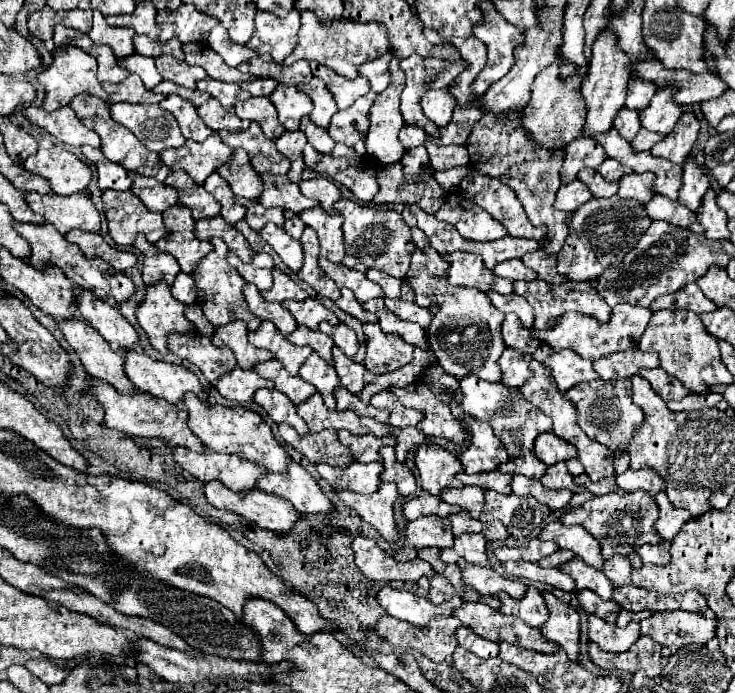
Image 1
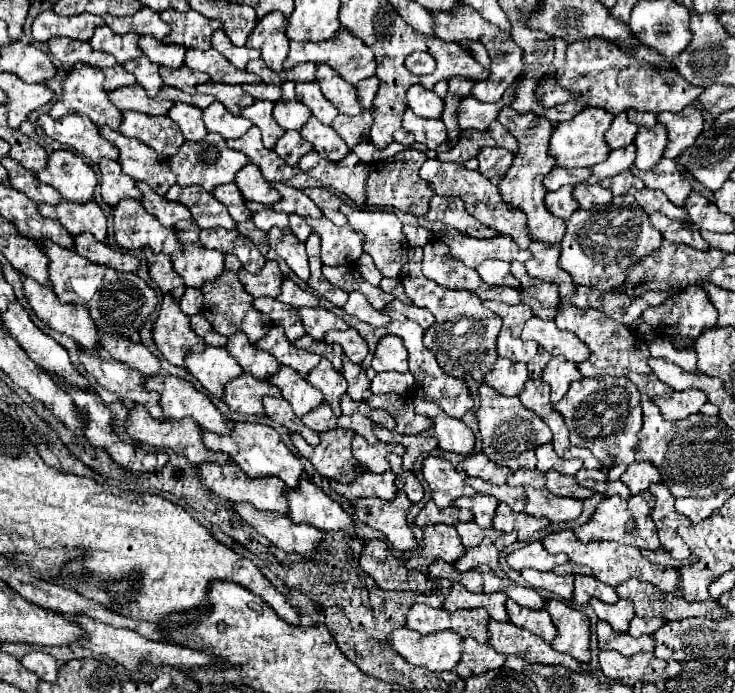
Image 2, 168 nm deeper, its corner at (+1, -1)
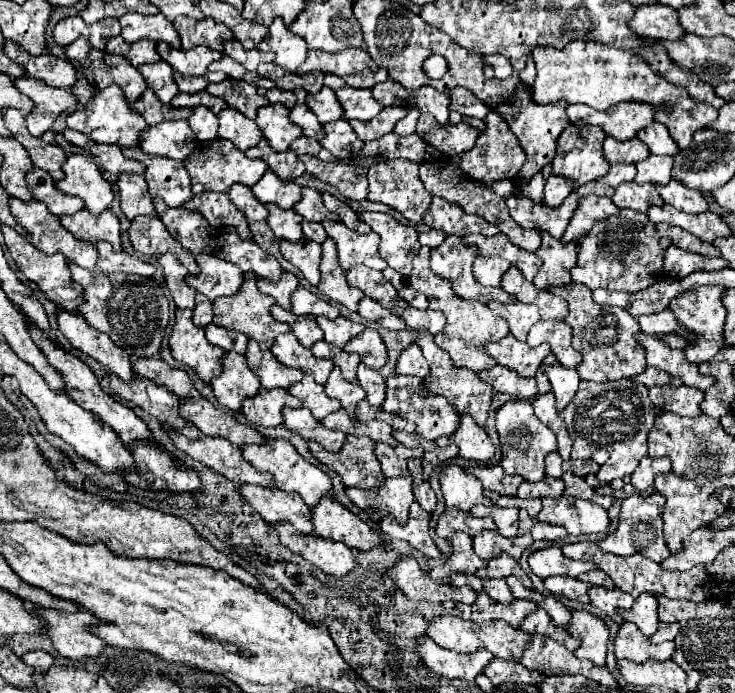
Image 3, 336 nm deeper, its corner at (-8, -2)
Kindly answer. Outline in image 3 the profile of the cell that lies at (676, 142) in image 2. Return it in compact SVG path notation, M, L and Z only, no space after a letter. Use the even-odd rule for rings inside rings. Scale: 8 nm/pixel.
M577 40L561 50L537 48L537 52L533 52L533 60L537 66L537 78L531 94L537 104L565 100L567 104L581 102L597 110L607 110L609 106L623 100L649 102L657 108L655 120L667 126L671 138L681 150L691 144L697 130L705 128L717 118L717 110L713 106L693 102L683 88L677 88L675 84L669 84L667 80L657 76L641 58L633 56L631 52L621 52L605 44L587 44L583 40Z

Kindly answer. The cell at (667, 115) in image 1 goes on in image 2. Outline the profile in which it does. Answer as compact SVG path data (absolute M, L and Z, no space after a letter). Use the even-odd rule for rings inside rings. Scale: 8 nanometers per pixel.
M656 123L656 127L646 129L646 127L638 127L638 135L636 135L636 169L648 171L652 167L656 167L656 161L662 159L664 147L668 143L666 139L666 129Z

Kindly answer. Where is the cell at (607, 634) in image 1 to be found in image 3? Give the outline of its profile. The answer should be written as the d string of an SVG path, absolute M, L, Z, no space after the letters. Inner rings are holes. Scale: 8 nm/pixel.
M623 622L619 626L613 644L615 644L615 656L617 658L627 658L627 660L633 660L633 662L645 662L649 658L669 660L673 650L675 650L673 642L651 644L649 638L643 636L639 632L639 628L631 622Z

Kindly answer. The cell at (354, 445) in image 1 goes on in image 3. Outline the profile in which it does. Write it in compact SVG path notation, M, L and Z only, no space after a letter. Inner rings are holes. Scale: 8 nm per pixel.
M377 444L375 446L375 456L383 468L383 474L387 478L393 476L405 476L409 474L407 470L407 460L409 458L421 458L423 456L423 448L405 448L401 444L397 446L389 446L389 444Z

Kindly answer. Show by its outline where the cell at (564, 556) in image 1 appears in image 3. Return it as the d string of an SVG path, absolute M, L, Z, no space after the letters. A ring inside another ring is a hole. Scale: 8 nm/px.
M591 570L591 572L587 572L587 574L583 574L583 576L579 576L581 580L585 580L585 582L591 582L591 584L601 584L601 586L607 586L607 588L613 588L615 584L613 584L613 580L605 574L605 572L601 572L601 570Z

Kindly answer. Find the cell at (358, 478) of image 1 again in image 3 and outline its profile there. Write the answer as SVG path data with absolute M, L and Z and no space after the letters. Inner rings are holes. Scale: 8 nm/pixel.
M411 476L387 478L379 488L359 490L347 488L345 494L355 506L365 510L371 516L393 514L397 522L405 522L409 514L409 504L415 500L411 492Z

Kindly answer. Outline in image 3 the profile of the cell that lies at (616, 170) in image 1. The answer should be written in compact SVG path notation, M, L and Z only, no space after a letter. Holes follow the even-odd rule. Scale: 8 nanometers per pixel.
M625 182L615 188L613 202L619 208L633 208L639 212L647 212L649 204L663 204L659 192L653 184L637 184L637 182Z

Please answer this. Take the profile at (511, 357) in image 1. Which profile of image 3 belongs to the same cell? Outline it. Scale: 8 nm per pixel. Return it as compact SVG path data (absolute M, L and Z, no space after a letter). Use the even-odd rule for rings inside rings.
M497 364L491 370L479 372L479 378L485 380L487 384L491 384L495 390L505 392L505 394L509 394L513 398L519 398L519 400L533 402L533 398L537 396L537 382L535 382L535 378L523 378L517 372L505 368L501 364Z

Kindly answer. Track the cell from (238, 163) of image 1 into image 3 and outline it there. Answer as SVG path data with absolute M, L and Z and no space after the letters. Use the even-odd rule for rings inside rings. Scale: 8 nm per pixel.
M271 170L265 172L261 176L261 180L257 184L251 186L253 194L257 200L265 202L273 202L279 208L293 208L293 204L297 200L301 200L301 186L297 186L295 182L285 182L279 176L275 176Z

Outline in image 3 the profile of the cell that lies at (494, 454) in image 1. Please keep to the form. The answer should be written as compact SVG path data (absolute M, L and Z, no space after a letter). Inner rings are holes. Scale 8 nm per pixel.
M499 464L469 466L465 470L467 470L467 474L473 474L475 478L479 478L487 490L493 490L493 492L505 494L505 496L515 496L517 486L523 482L523 478L517 474L515 476L505 474L505 470Z

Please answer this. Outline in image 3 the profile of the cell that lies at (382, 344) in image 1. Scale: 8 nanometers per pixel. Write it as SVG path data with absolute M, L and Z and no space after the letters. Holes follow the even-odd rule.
M411 344L409 348L405 348L401 352L401 356L397 358L397 366L395 366L395 374L413 374L413 376L421 376L425 378L429 372L427 360L423 358L423 352L417 344Z

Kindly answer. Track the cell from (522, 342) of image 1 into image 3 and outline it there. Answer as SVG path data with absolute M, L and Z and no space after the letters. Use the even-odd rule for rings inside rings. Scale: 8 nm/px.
M507 334L499 342L487 344L487 352L499 364L515 370L519 376L535 376L543 358L549 354L549 344L531 348L527 342L519 342L513 334Z

